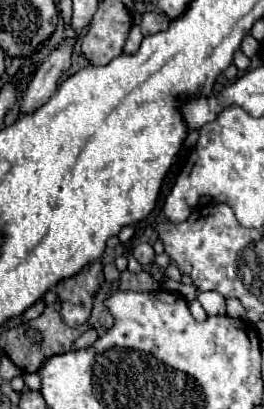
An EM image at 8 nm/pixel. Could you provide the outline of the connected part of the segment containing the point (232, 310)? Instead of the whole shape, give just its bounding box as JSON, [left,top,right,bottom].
[227,299,245,319]

